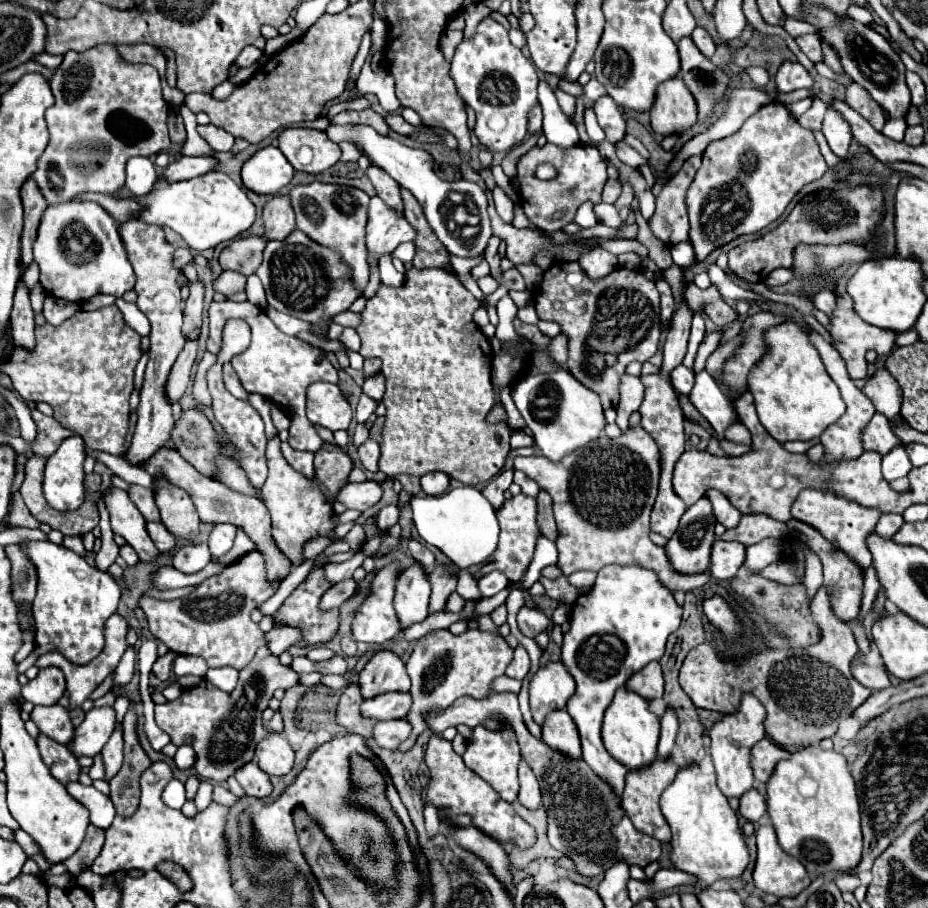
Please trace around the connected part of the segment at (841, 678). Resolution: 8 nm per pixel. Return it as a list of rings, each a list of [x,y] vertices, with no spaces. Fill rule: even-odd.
[[[823,587],[811,603],[811,617],[819,629],[821,639],[803,649],[761,649],[745,655],[743,659],[723,659],[715,647],[703,643],[689,651],[681,673],[679,685],[693,699],[695,707],[719,713],[731,713],[739,707],[743,693],[753,693],[767,709],[765,731],[785,749],[805,747],[833,737],[841,719],[849,717],[873,689],[863,687],[851,675],[851,659],[859,647],[847,623],[839,623],[827,607],[827,591]]]

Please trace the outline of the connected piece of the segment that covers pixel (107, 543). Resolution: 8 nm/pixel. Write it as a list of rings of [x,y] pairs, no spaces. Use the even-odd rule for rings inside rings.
[[[103,497],[99,499],[97,505],[99,505],[99,515],[101,515],[99,529],[101,529],[101,543],[103,545],[101,545],[95,561],[97,561],[97,567],[101,571],[107,571],[109,565],[113,565],[115,559],[117,559],[117,555],[119,555],[119,545],[113,541],[113,531],[111,531],[111,525],[109,525],[109,511],[105,507]]]

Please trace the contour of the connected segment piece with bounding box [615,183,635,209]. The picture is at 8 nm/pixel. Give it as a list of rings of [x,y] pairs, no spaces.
[[[621,183],[621,187],[623,187],[621,197],[619,197],[619,199],[617,199],[617,203],[615,203],[615,207],[617,207],[617,209],[621,209],[621,207],[629,205],[629,203],[633,201],[633,197],[635,197],[635,191],[633,191],[631,183]]]

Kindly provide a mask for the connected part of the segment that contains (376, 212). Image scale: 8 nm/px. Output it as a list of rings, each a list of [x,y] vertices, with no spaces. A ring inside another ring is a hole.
[[[371,197],[367,215],[367,259],[375,257],[375,261],[379,261],[381,255],[393,253],[401,241],[415,239],[415,229],[407,223],[407,219],[399,219],[379,197]]]

